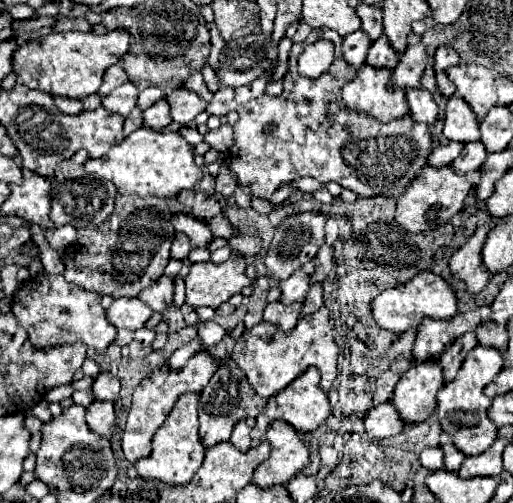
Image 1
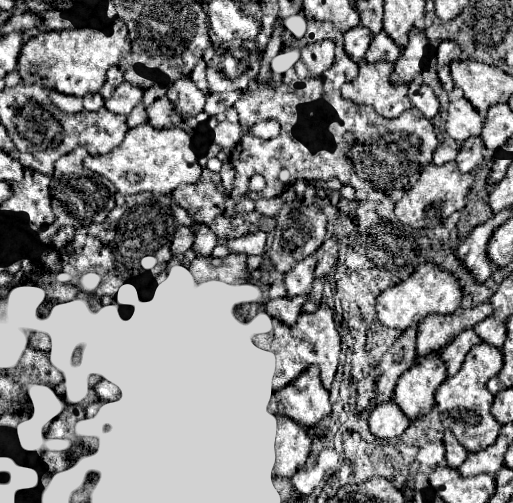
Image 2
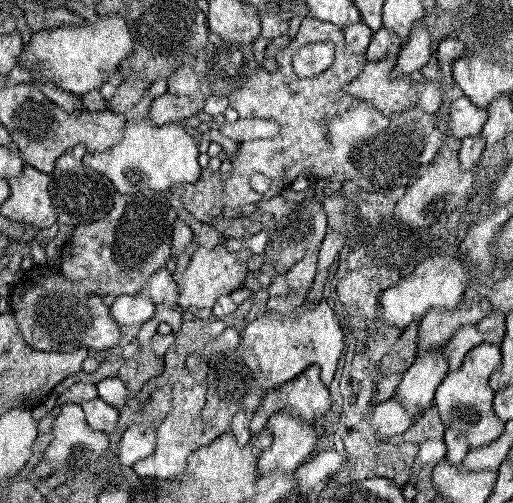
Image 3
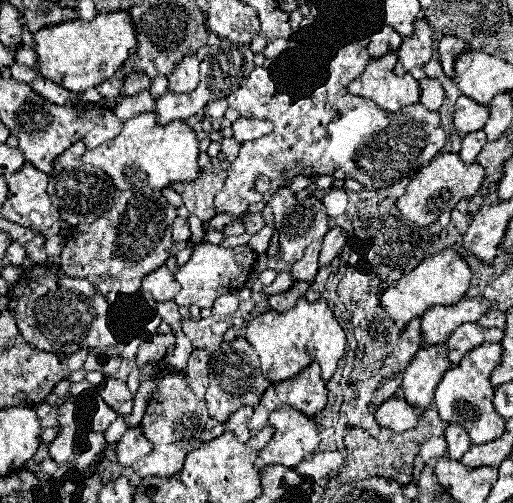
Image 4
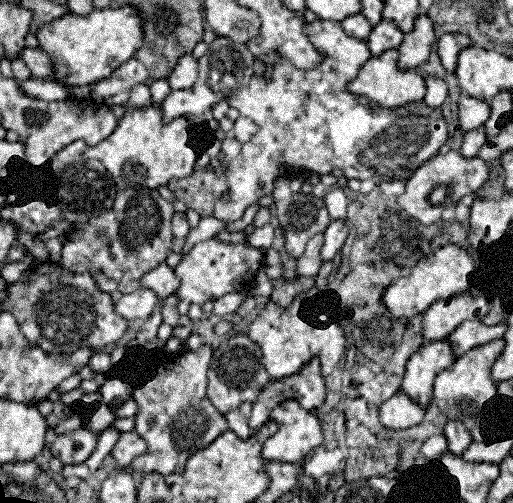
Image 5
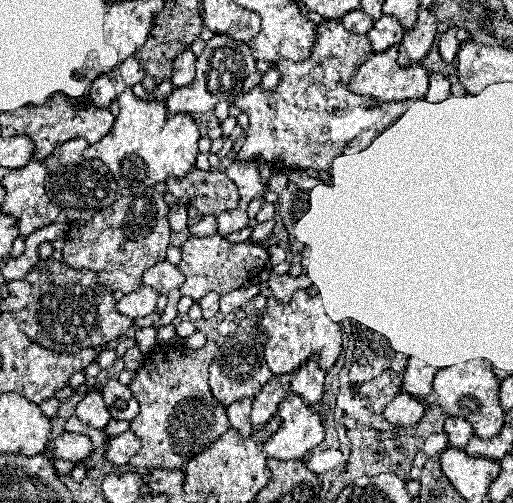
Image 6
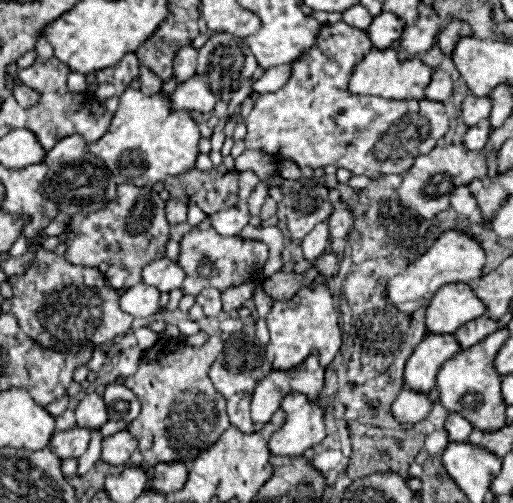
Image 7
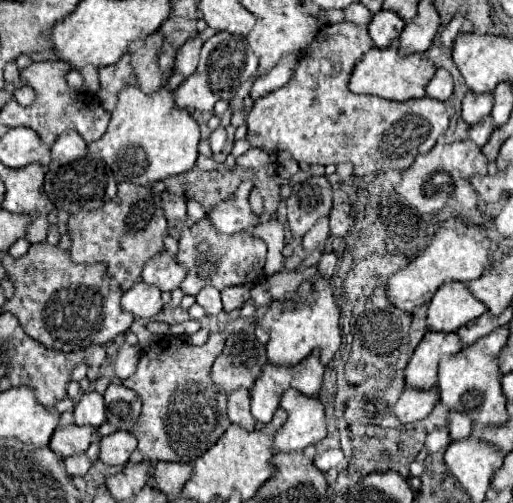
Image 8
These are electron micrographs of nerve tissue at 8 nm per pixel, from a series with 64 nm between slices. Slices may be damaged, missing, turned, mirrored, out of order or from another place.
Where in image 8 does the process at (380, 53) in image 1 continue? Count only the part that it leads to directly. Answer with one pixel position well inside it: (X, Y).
(387, 25)

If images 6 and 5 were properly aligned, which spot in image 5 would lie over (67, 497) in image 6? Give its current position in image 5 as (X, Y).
(67, 497)

